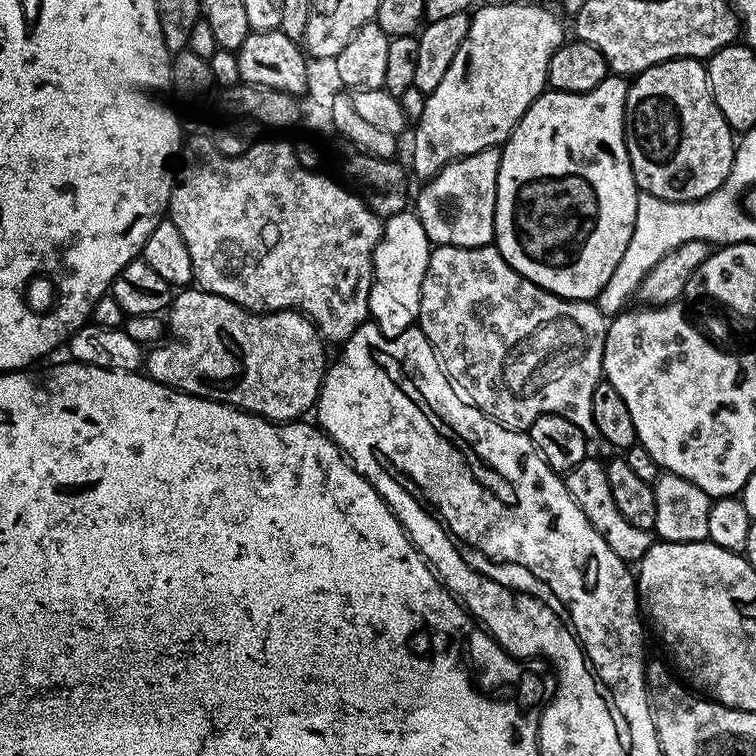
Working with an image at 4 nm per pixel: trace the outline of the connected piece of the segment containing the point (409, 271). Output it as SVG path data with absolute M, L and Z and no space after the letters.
M405 210L387 217L380 230L380 241L372 252L372 289L368 312L384 337L397 337L419 317L422 278L434 245L415 211Z

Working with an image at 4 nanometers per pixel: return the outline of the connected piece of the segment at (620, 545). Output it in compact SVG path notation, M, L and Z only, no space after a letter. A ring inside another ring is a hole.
M589 456L578 464L578 466L565 473L564 481L567 492L571 495L578 506L586 514L587 520L603 540L612 553L617 554L627 564L636 564L645 556L646 550L654 542L652 532L639 530L638 526L633 526L627 522L626 518L619 513L618 506L614 503L613 494L610 491L609 483L606 479L606 466L603 461L598 461L594 456Z

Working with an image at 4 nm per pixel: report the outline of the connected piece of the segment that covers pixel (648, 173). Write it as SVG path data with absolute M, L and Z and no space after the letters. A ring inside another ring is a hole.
M667 60L665 64L655 64L652 68L647 68L640 73L628 85L628 97L624 107L624 141L628 147L628 157L632 173L636 179L636 187L640 192L648 192L652 196L657 196L663 200L674 200L683 202L686 200L701 200L710 195L714 190L718 190L728 181L728 175L732 169L732 159L736 157L736 144L734 143L734 129L726 122L722 110L712 97L712 87L708 84L707 67L699 60Z

